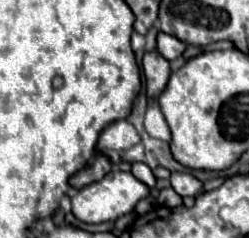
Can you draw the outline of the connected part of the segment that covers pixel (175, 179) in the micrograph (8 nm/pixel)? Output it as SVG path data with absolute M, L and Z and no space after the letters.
M171 173L171 185L181 197L197 195L203 191L203 181L199 181L191 173Z

